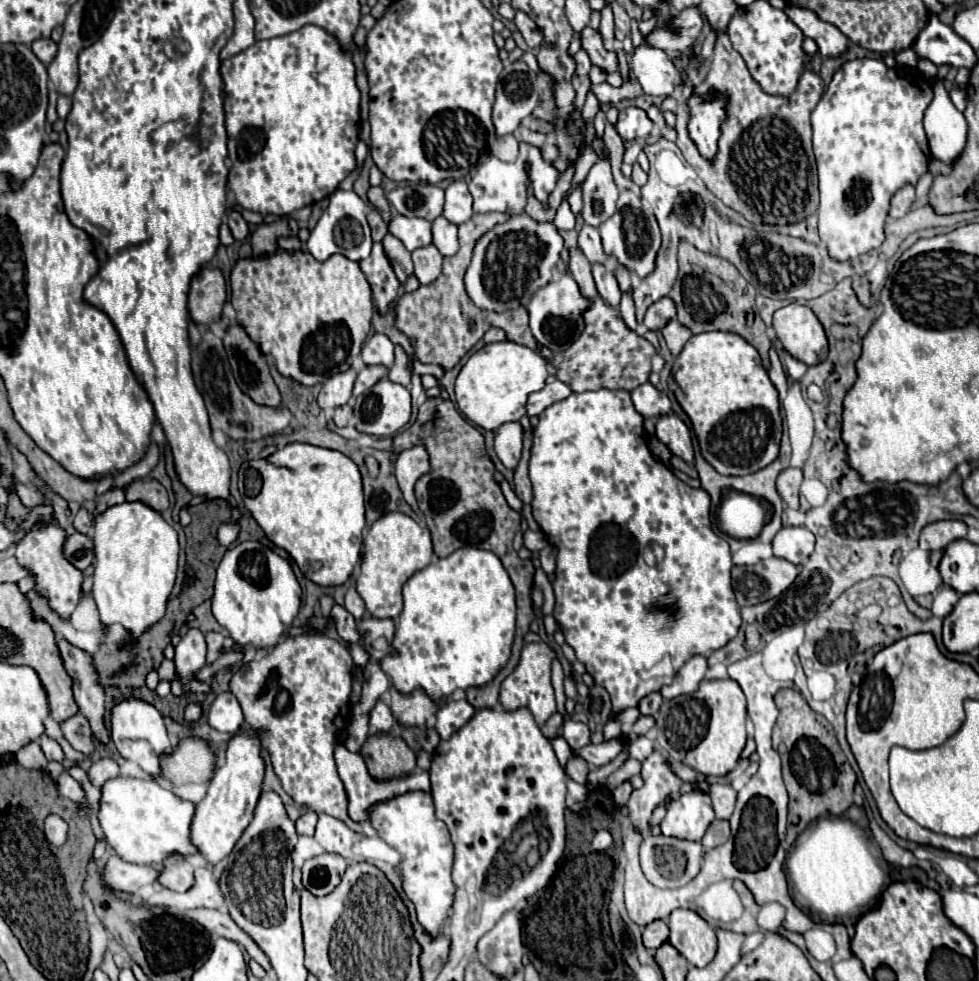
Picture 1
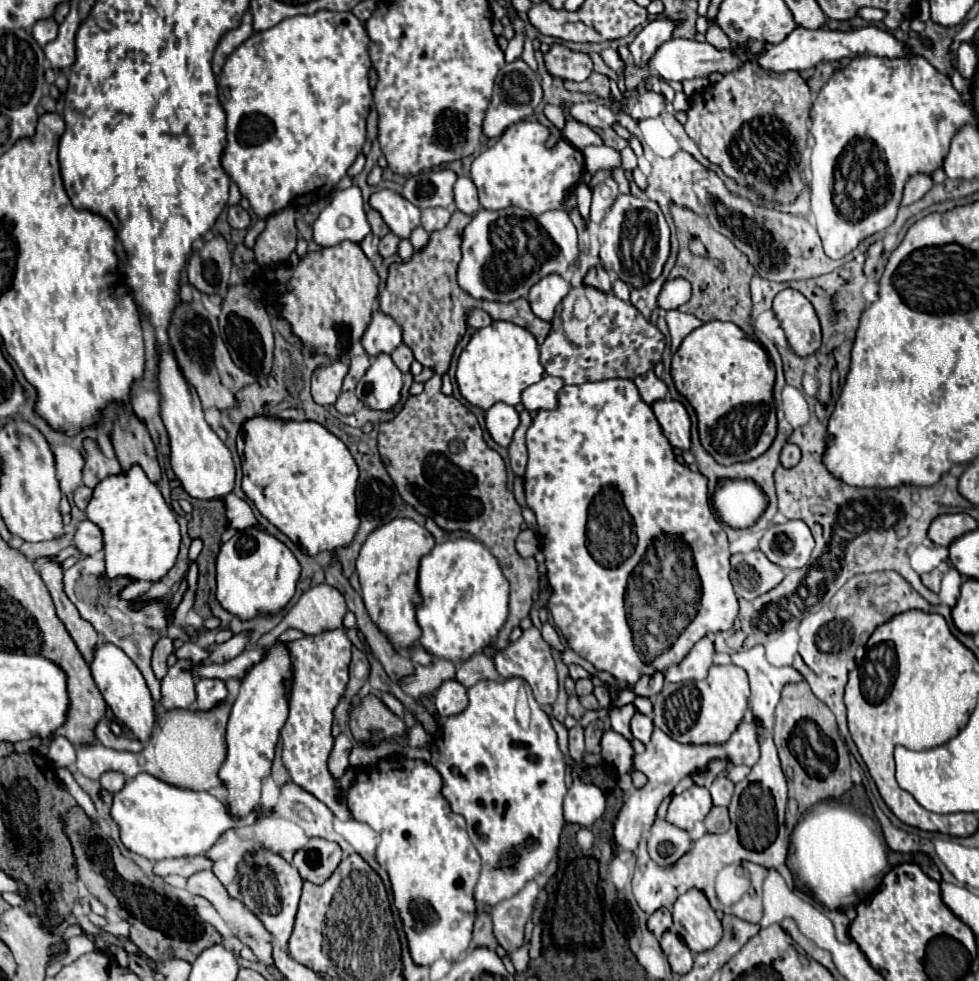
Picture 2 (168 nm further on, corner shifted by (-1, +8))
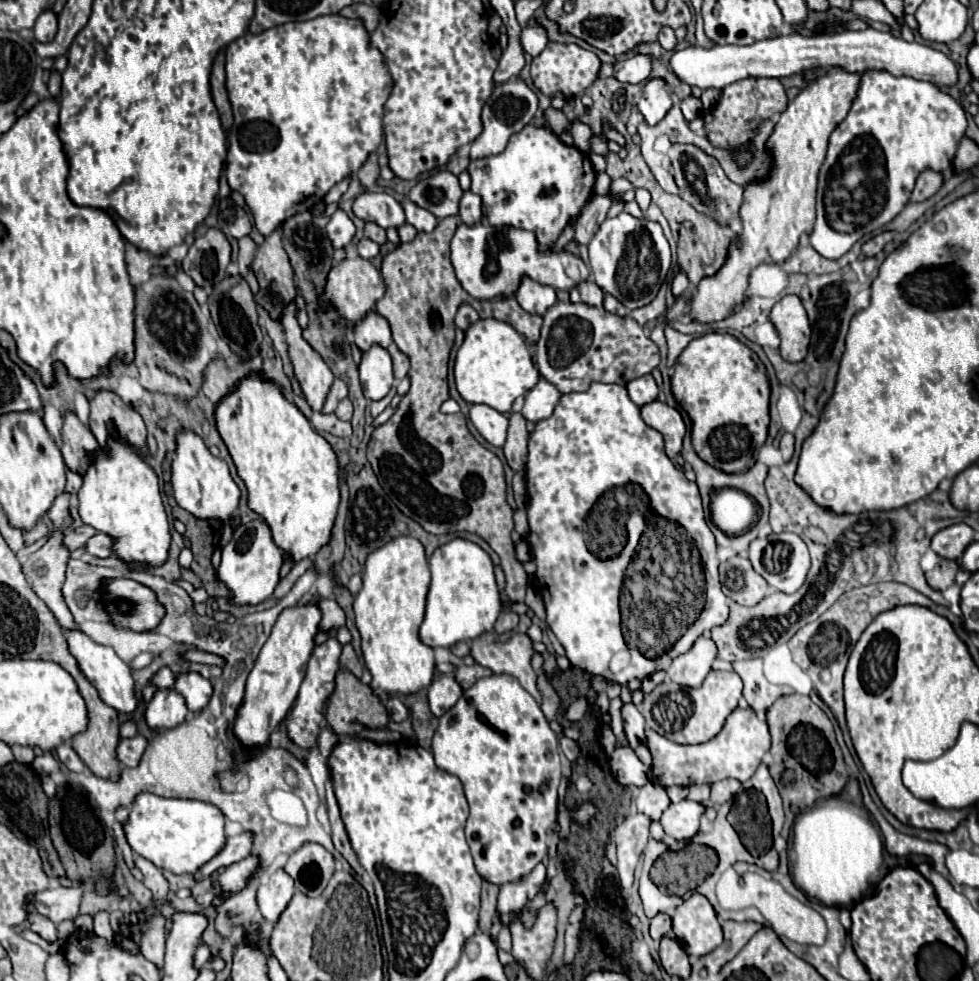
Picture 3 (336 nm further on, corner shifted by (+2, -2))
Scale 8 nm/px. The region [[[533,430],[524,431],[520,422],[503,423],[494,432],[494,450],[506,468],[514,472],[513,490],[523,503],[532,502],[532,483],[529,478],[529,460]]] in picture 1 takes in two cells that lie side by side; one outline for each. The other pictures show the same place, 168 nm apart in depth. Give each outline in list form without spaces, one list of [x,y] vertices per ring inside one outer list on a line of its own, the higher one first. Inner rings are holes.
[[[520,422],[503,423],[494,432],[494,450],[506,468],[516,469],[521,459],[523,447],[523,428]]]
[[[533,430],[523,432],[523,447],[521,452],[521,459],[518,462],[514,472],[514,486],[513,490],[518,496],[518,499],[523,503],[531,504],[532,502],[532,483],[529,478],[529,460],[533,440]]]

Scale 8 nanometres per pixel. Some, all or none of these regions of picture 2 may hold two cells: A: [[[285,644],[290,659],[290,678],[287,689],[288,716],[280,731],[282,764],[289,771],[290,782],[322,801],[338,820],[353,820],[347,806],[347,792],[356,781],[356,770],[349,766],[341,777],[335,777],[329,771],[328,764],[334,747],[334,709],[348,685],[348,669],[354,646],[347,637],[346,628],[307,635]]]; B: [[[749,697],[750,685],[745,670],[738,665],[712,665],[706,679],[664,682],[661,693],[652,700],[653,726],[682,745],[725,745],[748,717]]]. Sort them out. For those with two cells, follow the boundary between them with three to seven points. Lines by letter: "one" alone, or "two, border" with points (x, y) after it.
A: one
B: one

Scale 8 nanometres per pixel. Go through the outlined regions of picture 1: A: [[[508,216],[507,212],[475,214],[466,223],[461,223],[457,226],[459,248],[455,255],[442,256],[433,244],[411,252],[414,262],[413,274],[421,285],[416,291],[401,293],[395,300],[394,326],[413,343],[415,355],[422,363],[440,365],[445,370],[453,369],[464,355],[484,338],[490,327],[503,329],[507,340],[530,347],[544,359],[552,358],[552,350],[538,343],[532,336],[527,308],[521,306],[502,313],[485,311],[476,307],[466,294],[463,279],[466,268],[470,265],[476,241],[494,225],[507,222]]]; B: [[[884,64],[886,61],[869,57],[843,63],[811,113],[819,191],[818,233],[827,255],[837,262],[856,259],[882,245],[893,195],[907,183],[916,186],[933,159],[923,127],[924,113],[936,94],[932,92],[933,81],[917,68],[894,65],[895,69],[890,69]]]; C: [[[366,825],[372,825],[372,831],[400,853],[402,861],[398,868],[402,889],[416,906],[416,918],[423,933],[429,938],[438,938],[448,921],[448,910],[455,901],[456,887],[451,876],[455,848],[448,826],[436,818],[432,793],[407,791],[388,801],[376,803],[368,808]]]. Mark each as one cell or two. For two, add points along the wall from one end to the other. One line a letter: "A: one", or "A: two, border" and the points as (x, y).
A: two, border (443, 256), (438, 276), (430, 283), (421, 285)
B: one
C: one

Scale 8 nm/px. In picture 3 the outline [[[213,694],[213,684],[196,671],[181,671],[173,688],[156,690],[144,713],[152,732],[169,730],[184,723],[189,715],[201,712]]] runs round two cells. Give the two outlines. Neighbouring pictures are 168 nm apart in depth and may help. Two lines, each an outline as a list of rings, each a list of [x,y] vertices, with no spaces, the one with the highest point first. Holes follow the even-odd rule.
[[[179,670],[173,689],[182,696],[190,714],[206,708],[213,694],[213,684],[196,671]]]
[[[173,688],[156,690],[144,713],[146,725],[152,732],[181,725],[189,715],[186,702]]]

